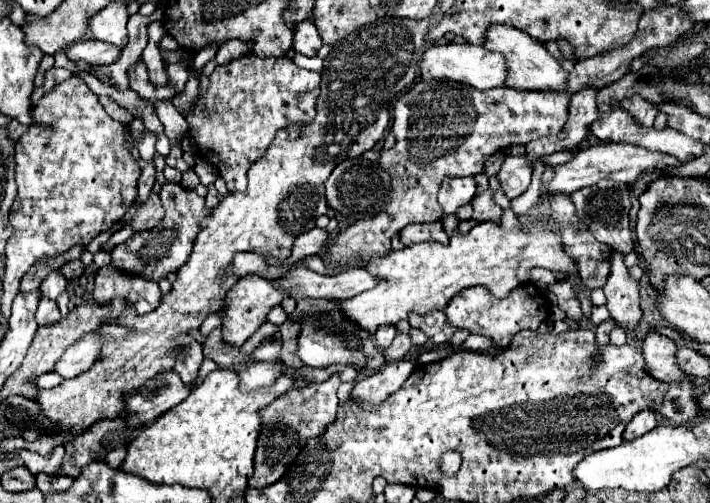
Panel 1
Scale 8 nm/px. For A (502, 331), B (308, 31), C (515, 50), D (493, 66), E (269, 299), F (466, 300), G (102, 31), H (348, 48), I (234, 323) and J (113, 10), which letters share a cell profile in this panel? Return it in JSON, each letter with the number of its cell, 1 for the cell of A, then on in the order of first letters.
{"A":1,"B":2,"C":3,"D":4,"E":5,"F":1,"G":6,"H":7,"I":5,"J":6}

